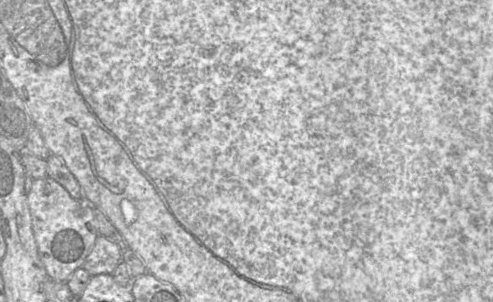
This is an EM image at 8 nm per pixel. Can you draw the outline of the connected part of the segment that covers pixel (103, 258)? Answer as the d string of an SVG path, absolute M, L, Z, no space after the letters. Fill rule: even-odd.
M99 235L82 268L91 276L112 275L121 262L123 262L123 247Z

